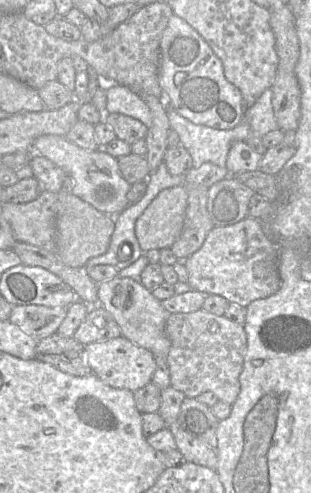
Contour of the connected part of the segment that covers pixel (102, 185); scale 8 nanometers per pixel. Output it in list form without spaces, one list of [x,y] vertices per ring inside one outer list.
[[[49,134],[38,137],[32,144],[32,150],[62,168],[66,176],[73,179],[71,194],[98,211],[115,217],[129,206],[127,194],[131,185],[120,172],[118,158],[104,152],[102,148],[95,151],[85,150],[70,142],[67,137]]]

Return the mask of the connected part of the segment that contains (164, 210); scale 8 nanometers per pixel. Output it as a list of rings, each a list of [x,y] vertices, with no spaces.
[[[185,186],[160,192],[135,224],[135,234],[144,253],[170,248],[180,237],[186,215],[188,193]]]

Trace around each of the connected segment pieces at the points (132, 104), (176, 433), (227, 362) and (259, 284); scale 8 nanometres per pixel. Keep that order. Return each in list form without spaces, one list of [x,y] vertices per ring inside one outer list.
[[[117,84],[107,85],[107,113],[118,113],[141,121],[147,127],[151,126],[152,116],[143,98],[130,88]]]
[[[178,421],[166,427],[173,434],[177,449],[183,456],[183,461],[193,462],[216,470],[217,454],[215,449],[189,434],[180,426]]]
[[[200,309],[189,313],[172,313],[167,319],[165,332],[171,343],[166,358],[171,386],[189,398],[196,398],[209,391],[214,393],[219,401],[232,405],[240,393],[239,376],[243,369],[247,347],[244,327],[224,315],[215,315]]]
[[[253,217],[223,227],[214,227],[202,247],[184,260],[192,290],[220,295],[229,303],[247,307],[252,301],[267,298],[281,287],[278,249],[263,221]]]

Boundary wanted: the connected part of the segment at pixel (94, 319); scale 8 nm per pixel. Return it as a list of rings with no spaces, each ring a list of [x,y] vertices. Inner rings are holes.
[[[92,305],[85,320],[74,333],[73,338],[86,346],[119,336],[121,336],[121,330],[112,315],[102,306]]]

